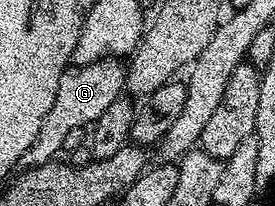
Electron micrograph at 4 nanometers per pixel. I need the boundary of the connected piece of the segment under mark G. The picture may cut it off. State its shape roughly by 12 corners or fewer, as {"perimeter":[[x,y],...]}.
{"perimeter":[[118,58],[67,68],[21,167],[55,159],[126,88]]}

